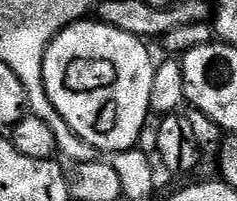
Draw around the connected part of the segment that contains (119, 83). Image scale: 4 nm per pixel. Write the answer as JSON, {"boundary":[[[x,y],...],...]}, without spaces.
{"boundary":[[[81,21],[60,32],[44,54],[44,80],[46,93],[58,113],[78,133],[78,137],[105,151],[130,151],[136,147],[138,133],[152,111],[150,89],[154,85],[156,63],[148,52],[149,44],[137,35],[122,33],[108,23]]]}

